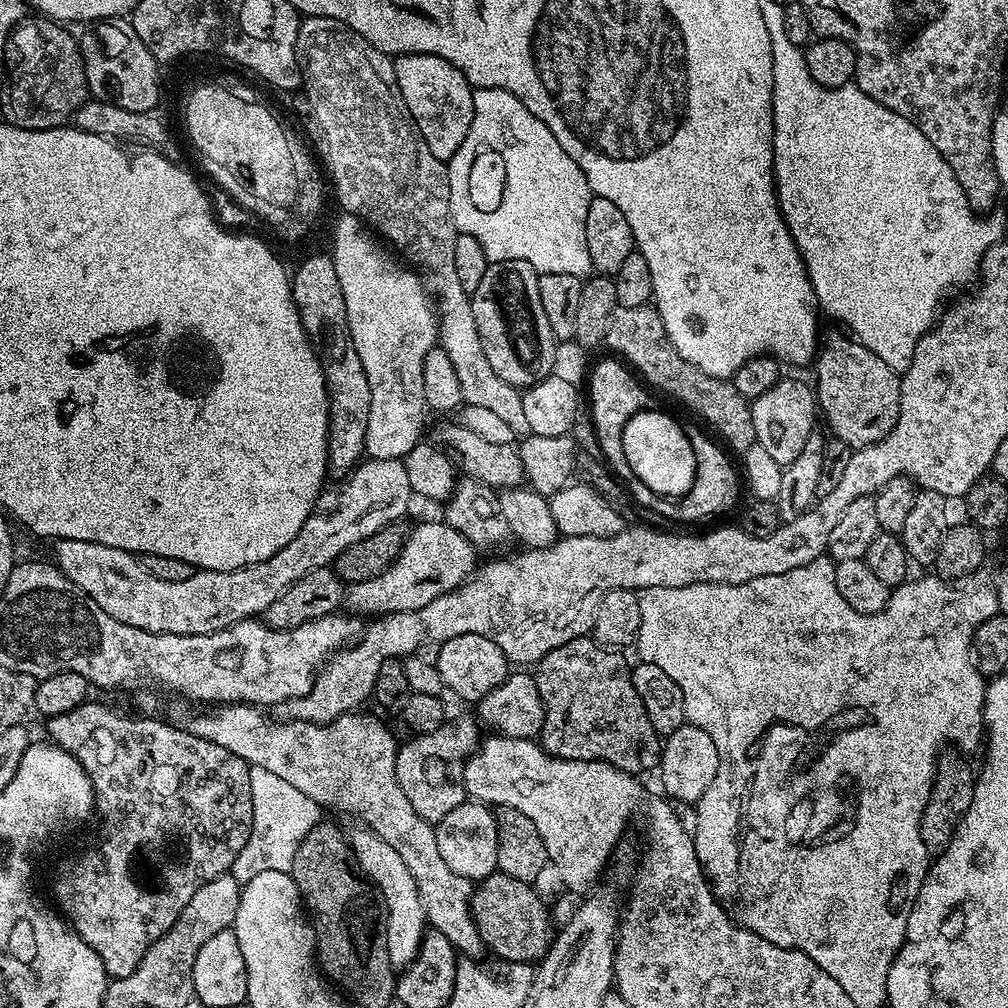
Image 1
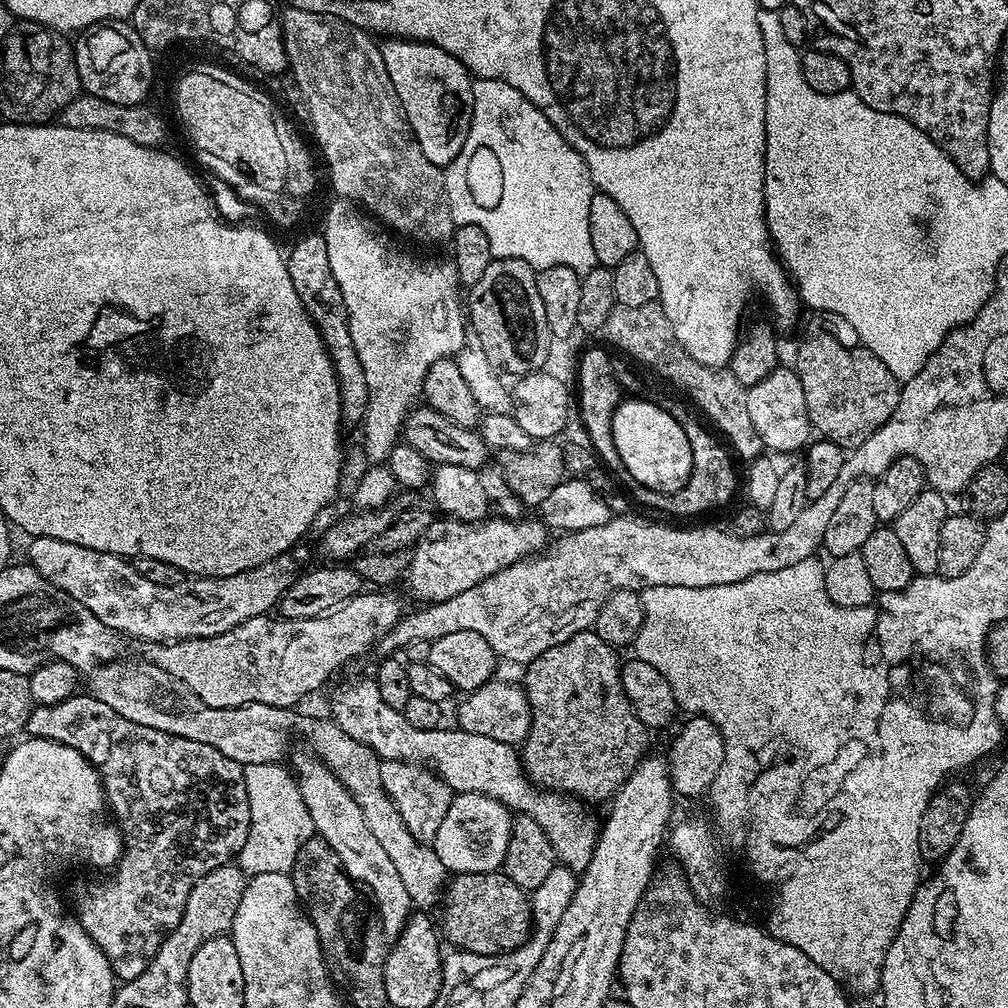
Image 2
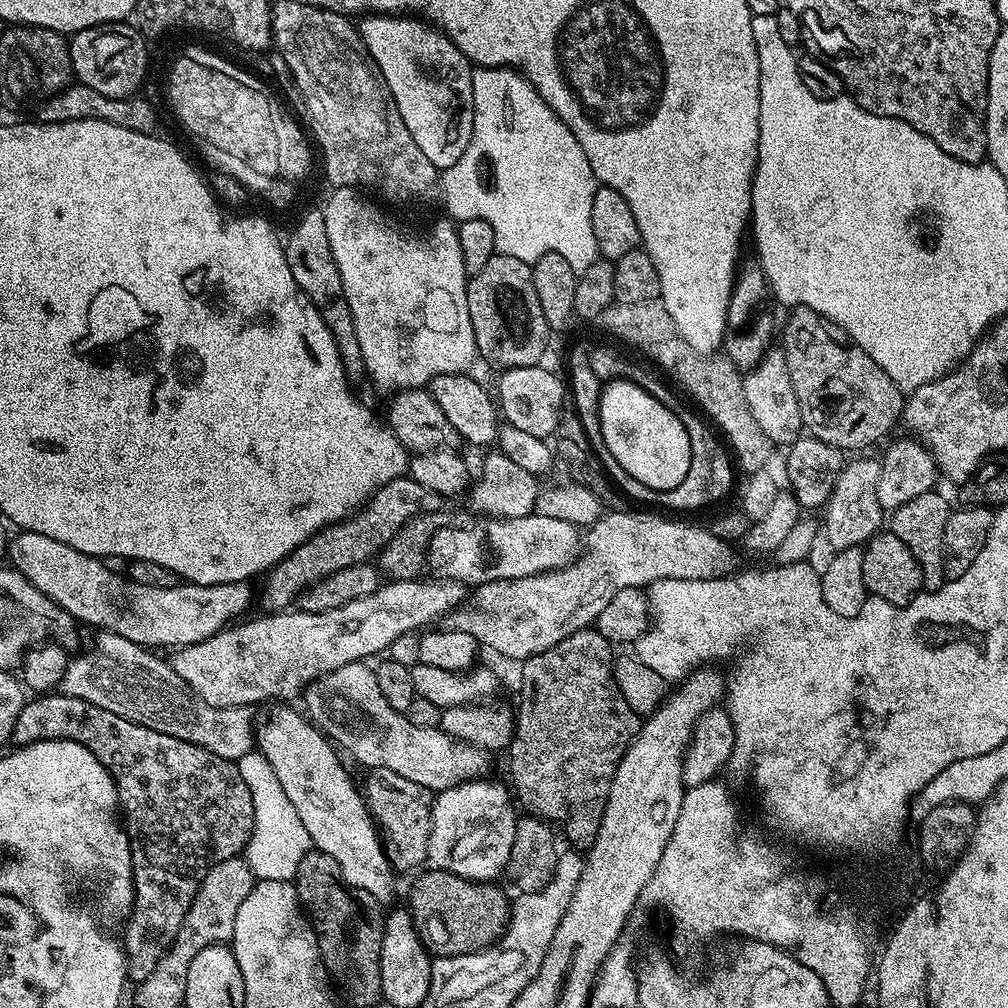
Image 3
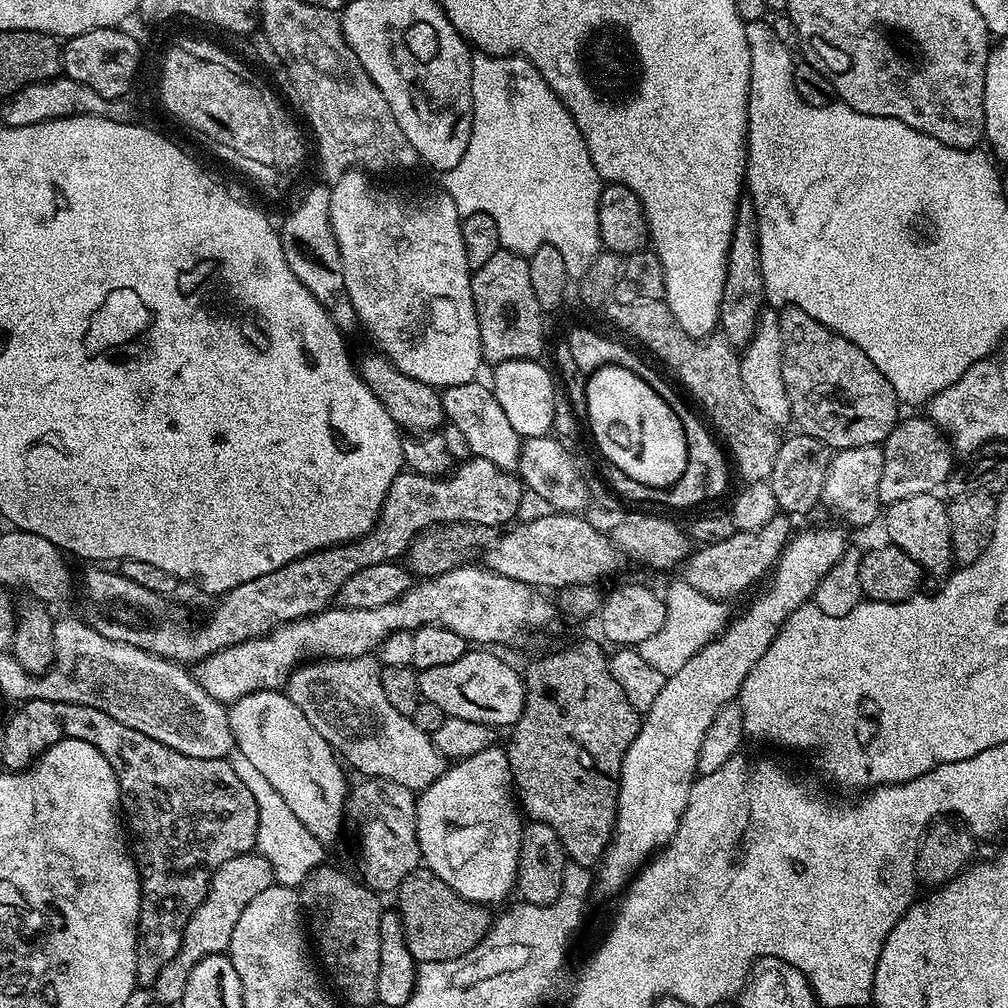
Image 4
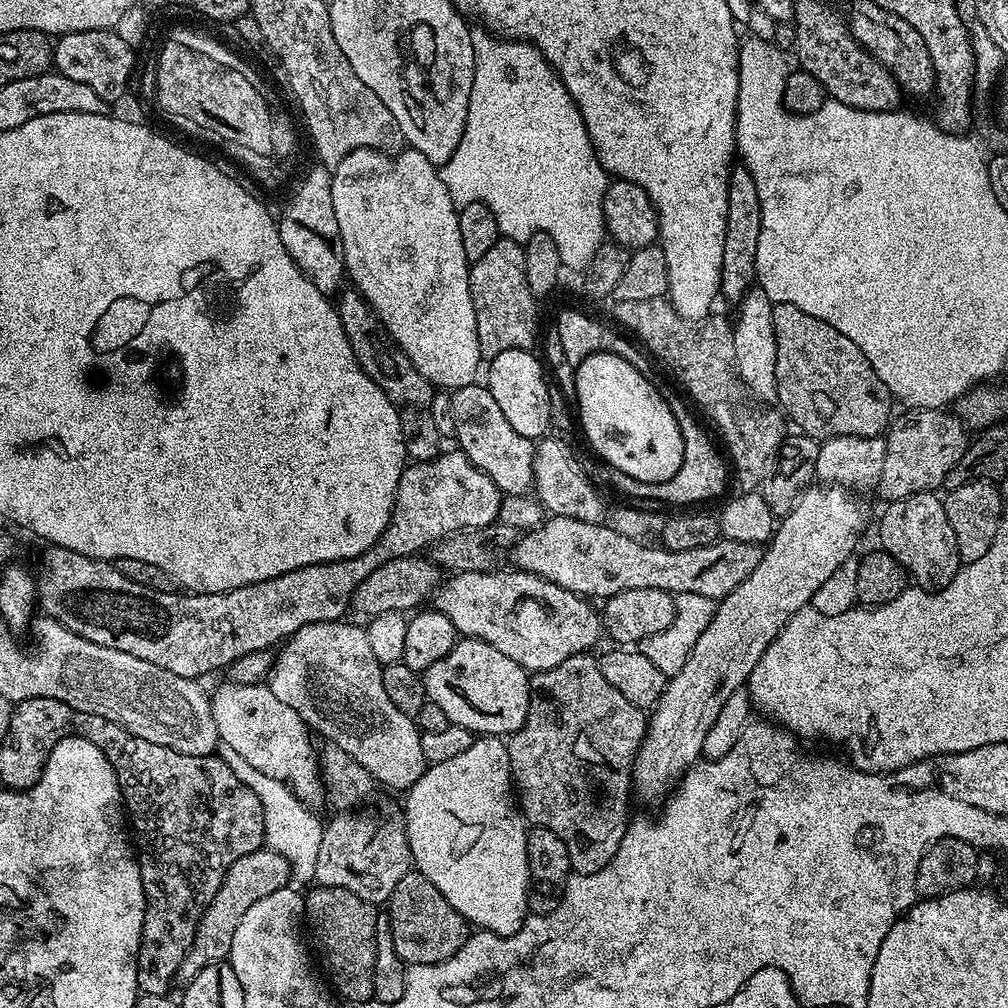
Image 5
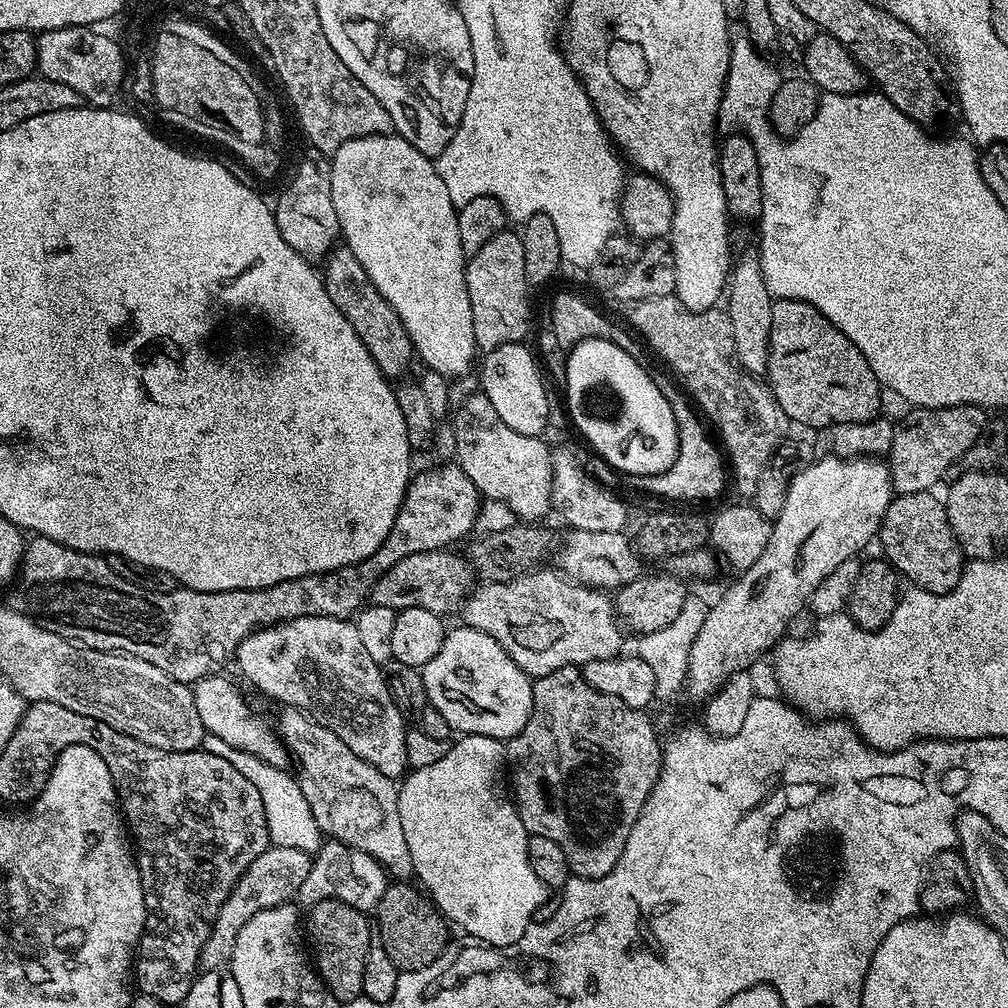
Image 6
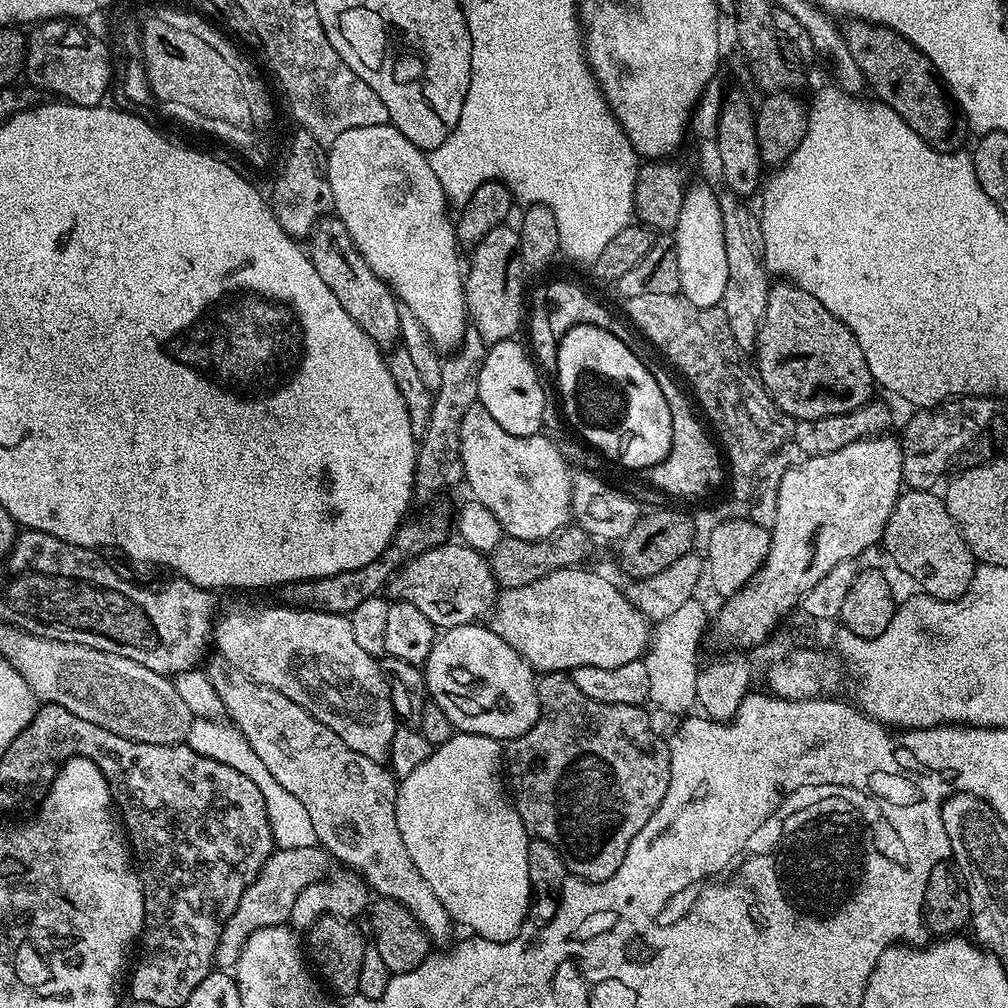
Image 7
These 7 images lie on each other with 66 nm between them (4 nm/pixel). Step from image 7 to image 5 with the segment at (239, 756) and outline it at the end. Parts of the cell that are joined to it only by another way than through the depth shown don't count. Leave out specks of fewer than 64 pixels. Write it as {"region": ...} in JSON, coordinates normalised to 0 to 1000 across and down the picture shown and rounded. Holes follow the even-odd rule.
{"region":[[[223,741],[220,752],[225,758],[236,759],[238,774],[244,776],[244,780],[252,784],[256,796],[260,796],[263,838],[284,851],[284,855],[289,858],[289,872],[295,878],[302,877],[305,873],[313,874],[315,843],[319,839],[319,827],[321,826],[321,817],[313,810],[313,806],[298,795],[285,778],[268,772],[267,769],[260,768],[257,764],[252,764],[252,761],[245,756],[238,755],[232,744]]]}

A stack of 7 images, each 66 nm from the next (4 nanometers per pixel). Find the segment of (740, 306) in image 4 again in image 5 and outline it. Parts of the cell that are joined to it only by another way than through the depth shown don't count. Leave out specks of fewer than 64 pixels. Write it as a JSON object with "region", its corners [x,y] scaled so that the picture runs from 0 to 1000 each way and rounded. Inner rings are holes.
{"region":[[[737,165],[727,166],[722,174],[722,191],[720,192],[720,236],[716,240],[716,268],[714,269],[713,293],[733,303],[734,298],[747,285],[750,276],[750,253],[752,252],[752,232],[756,232],[756,208],[752,200],[752,185],[748,185],[748,177],[744,169]]]}

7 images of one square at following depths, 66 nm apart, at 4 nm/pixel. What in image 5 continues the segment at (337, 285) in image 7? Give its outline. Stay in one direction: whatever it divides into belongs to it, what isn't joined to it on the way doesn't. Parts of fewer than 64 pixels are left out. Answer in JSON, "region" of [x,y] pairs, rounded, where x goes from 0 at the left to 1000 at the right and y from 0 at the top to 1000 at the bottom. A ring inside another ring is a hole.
{"region":[[[352,288],[338,289],[335,294],[335,309],[339,327],[343,327],[343,335],[351,347],[351,355],[359,363],[359,367],[387,395],[387,399],[394,403],[406,405],[421,405],[429,397],[431,383],[403,355],[401,348],[385,336],[379,328],[377,316],[373,314],[373,309],[361,299],[360,294]]]}

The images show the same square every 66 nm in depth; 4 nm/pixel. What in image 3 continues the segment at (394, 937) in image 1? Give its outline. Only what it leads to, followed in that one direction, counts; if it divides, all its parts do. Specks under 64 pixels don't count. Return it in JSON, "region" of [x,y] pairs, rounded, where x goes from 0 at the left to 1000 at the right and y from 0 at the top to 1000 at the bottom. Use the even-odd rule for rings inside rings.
{"region":[[[278,698],[272,701],[266,710],[266,716],[253,721],[252,734],[258,748],[266,755],[272,764],[273,771],[284,785],[292,804],[296,805],[304,825],[308,828],[311,840],[323,846],[335,857],[341,877],[347,881],[362,883],[378,897],[383,897],[389,889],[389,873],[391,862],[385,850],[376,822],[368,810],[362,791],[357,788],[349,776],[344,764],[337,756],[334,743],[300,706],[290,703],[290,700]]]}

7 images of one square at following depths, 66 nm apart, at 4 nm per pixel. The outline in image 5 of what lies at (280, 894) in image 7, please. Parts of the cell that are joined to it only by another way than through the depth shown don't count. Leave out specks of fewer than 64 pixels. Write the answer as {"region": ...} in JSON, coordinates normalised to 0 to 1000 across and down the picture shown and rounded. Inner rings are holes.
{"region":[[[264,839],[257,841],[256,844],[249,844],[248,847],[242,847],[230,856],[225,861],[216,886],[198,909],[190,940],[185,946],[185,950],[181,950],[181,958],[177,958],[175,972],[180,977],[186,978],[205,957],[223,953],[228,939],[231,938],[232,925],[240,913],[240,908],[244,907],[248,899],[256,895],[258,891],[285,880],[288,874],[289,858],[284,855],[284,851]]]}

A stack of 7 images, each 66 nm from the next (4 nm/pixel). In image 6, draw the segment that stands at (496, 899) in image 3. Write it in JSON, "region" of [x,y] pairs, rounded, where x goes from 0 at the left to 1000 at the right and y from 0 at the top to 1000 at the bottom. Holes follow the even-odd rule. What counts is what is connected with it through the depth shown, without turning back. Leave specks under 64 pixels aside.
{"region":[[[405,875],[386,876],[385,882],[381,884],[375,899],[371,902],[372,924],[379,927],[379,938],[383,938],[383,946],[387,946],[387,954],[391,954],[397,965],[419,962],[419,958],[427,958],[427,954],[431,954],[442,942],[443,937],[440,936],[444,933],[445,914],[437,908],[437,902],[428,892],[416,880],[413,881],[408,881]]]}

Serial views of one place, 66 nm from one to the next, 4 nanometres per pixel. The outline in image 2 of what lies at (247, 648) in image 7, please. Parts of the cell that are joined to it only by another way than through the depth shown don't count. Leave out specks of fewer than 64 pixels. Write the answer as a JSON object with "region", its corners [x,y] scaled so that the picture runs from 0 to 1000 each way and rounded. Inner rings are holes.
{"region":[[[369,673],[339,680],[329,690],[327,710],[336,722],[347,728],[347,732],[362,738],[378,754],[401,754],[404,758],[422,759],[449,787],[473,786],[498,796],[509,807],[530,812],[530,815],[542,823],[542,831],[546,831],[550,839],[553,854],[567,865],[579,865],[587,853],[593,813],[578,806],[575,803],[578,801],[563,788],[551,784],[533,785],[521,767],[517,747],[509,739],[490,736],[490,732],[478,732],[478,728],[455,724],[443,726],[440,720],[415,724],[415,720],[403,716],[400,706],[379,696],[379,688],[375,688],[375,681]]]}

